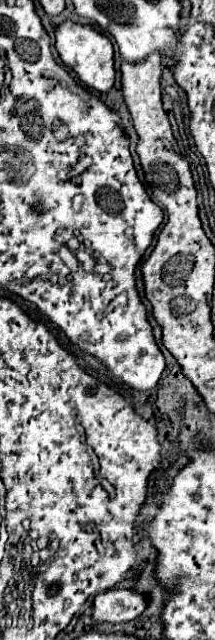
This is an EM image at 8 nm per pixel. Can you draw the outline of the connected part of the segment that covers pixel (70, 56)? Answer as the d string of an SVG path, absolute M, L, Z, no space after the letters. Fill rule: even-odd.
M66 20L56 26L54 38L56 38L54 46L60 54L60 60L76 72L76 76L82 80L82 84L86 84L88 88L92 88L96 92L108 92L114 86L114 76L116 76L114 58L112 58L114 50L112 50L112 42L104 34L100 34L92 26Z

